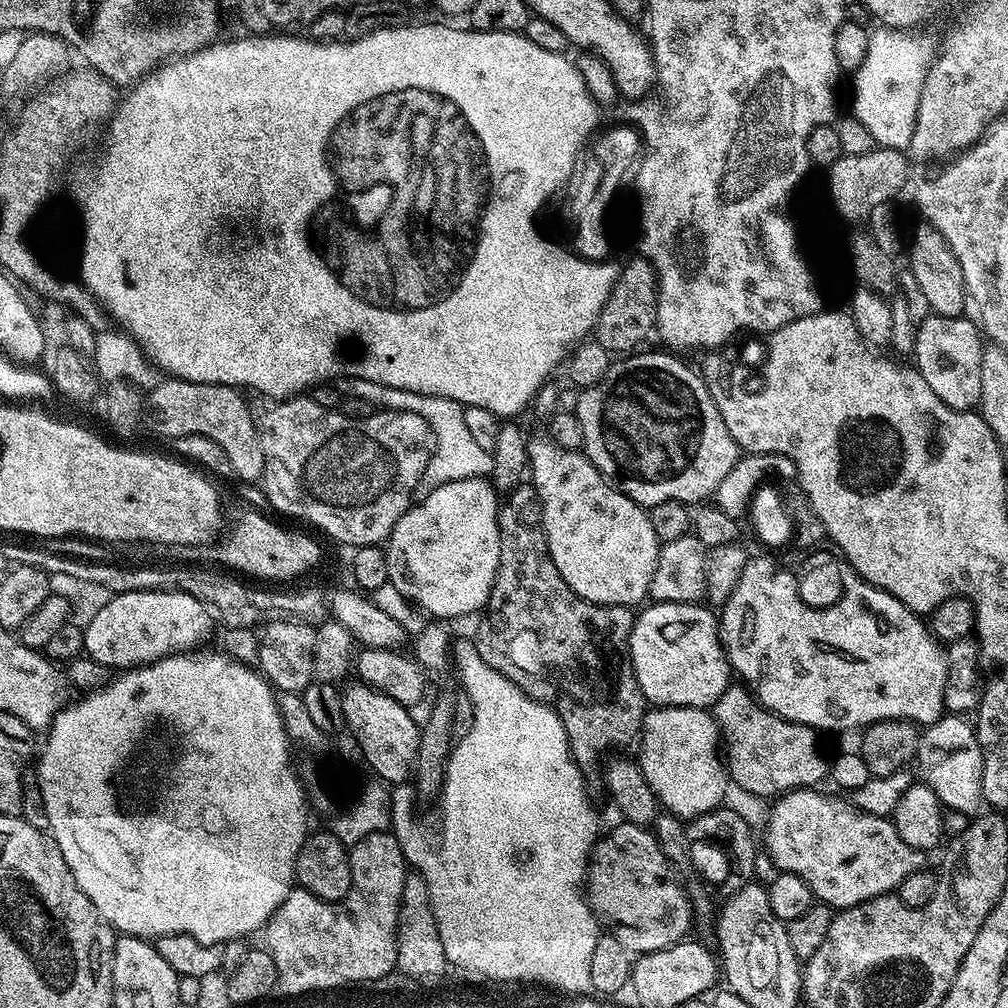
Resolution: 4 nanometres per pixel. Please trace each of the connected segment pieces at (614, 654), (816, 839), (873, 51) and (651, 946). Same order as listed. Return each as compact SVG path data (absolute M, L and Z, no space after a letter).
M521 483L511 492L507 493L506 499L500 505L500 530L500 565L497 568L496 580L493 583L492 592L488 598L486 611L483 613L483 616L485 616L484 621L480 624L480 633L474 636L476 649L481 658L483 658L491 668L498 670L506 678L510 678L510 682L514 682L530 698L534 698L538 702L548 705L549 708L553 708L558 714L558 718L562 722L562 726L568 735L568 744L572 748L572 759L576 761L576 765L580 767L581 772L585 774L591 773L590 770L596 763L599 765L609 753L613 750L623 749L620 747L622 747L623 744L630 743L632 739L633 743L642 732L646 701L636 681L636 675L630 670L616 672L616 668L622 667L623 664L625 667L626 664L624 655L628 647L628 636L632 633L632 621L634 619L633 609L622 604L591 604L589 600L583 600L578 594L574 594L574 590L570 590L566 578L562 578L562 574L558 574L558 566L554 566L554 558L550 554L548 543L546 542L546 534L544 533L542 502L540 501L540 495L537 494L536 489L532 487L531 483Z
M797 788L775 801L768 816L768 852L780 872L801 876L810 886L813 897L833 910L853 908L876 896L895 893L910 874L925 871L925 853L906 846L891 819L863 812L847 799L823 796L820 790Z
M877 27L877 32L870 35L870 50L866 50L866 62L858 66L858 70L851 77L852 80L852 109L851 115L862 122L873 136L875 143L881 148L899 148L907 150L910 138L916 129L916 111L918 102L922 98L922 86L928 77L928 68L934 59L934 48L928 45L924 36L903 28Z
M620 822L612 833L596 841L595 848L588 861L588 874L586 877L586 895L592 913L601 925L614 930L617 940L622 942L632 954L643 954L662 950L674 946L689 935L688 927L694 921L692 901L688 899L685 885L679 879L671 880L668 877L670 865L668 859L656 841L655 831L648 828L639 828L636 824Z

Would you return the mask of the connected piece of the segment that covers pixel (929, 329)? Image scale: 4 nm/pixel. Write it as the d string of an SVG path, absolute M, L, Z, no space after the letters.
M925 315L925 320L915 325L916 339L912 341L911 355L916 356L914 367L926 378L926 386L959 412L975 409L979 402L979 376L981 357L985 343L975 319L967 315Z

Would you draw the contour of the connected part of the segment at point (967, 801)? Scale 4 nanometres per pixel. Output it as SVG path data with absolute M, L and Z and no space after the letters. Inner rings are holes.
M945 714L933 724L927 725L920 733L914 764L915 767L920 767L919 779L928 784L930 790L934 790L934 794L938 794L941 805L945 809L951 810L953 808L956 812L976 814L982 808L980 799L980 791L982 790L982 750L978 746L975 727L969 721L967 724L964 720L967 719L960 714Z

